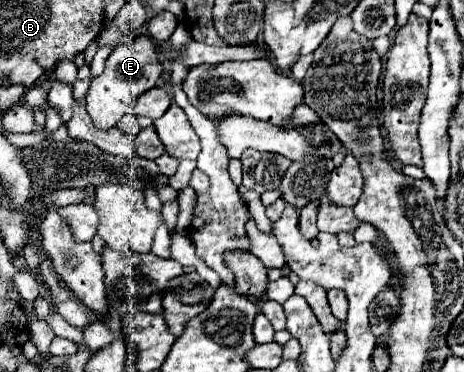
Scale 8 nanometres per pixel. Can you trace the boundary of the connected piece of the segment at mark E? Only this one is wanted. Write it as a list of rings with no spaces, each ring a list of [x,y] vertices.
[[[136,36],[130,44],[128,42],[118,44],[114,52],[108,56],[104,72],[92,78],[86,94],[86,110],[94,126],[100,130],[114,128],[124,114],[132,112],[136,98],[156,84],[156,80],[160,78],[160,72],[162,72],[162,66],[158,62],[158,50],[148,36]]]

